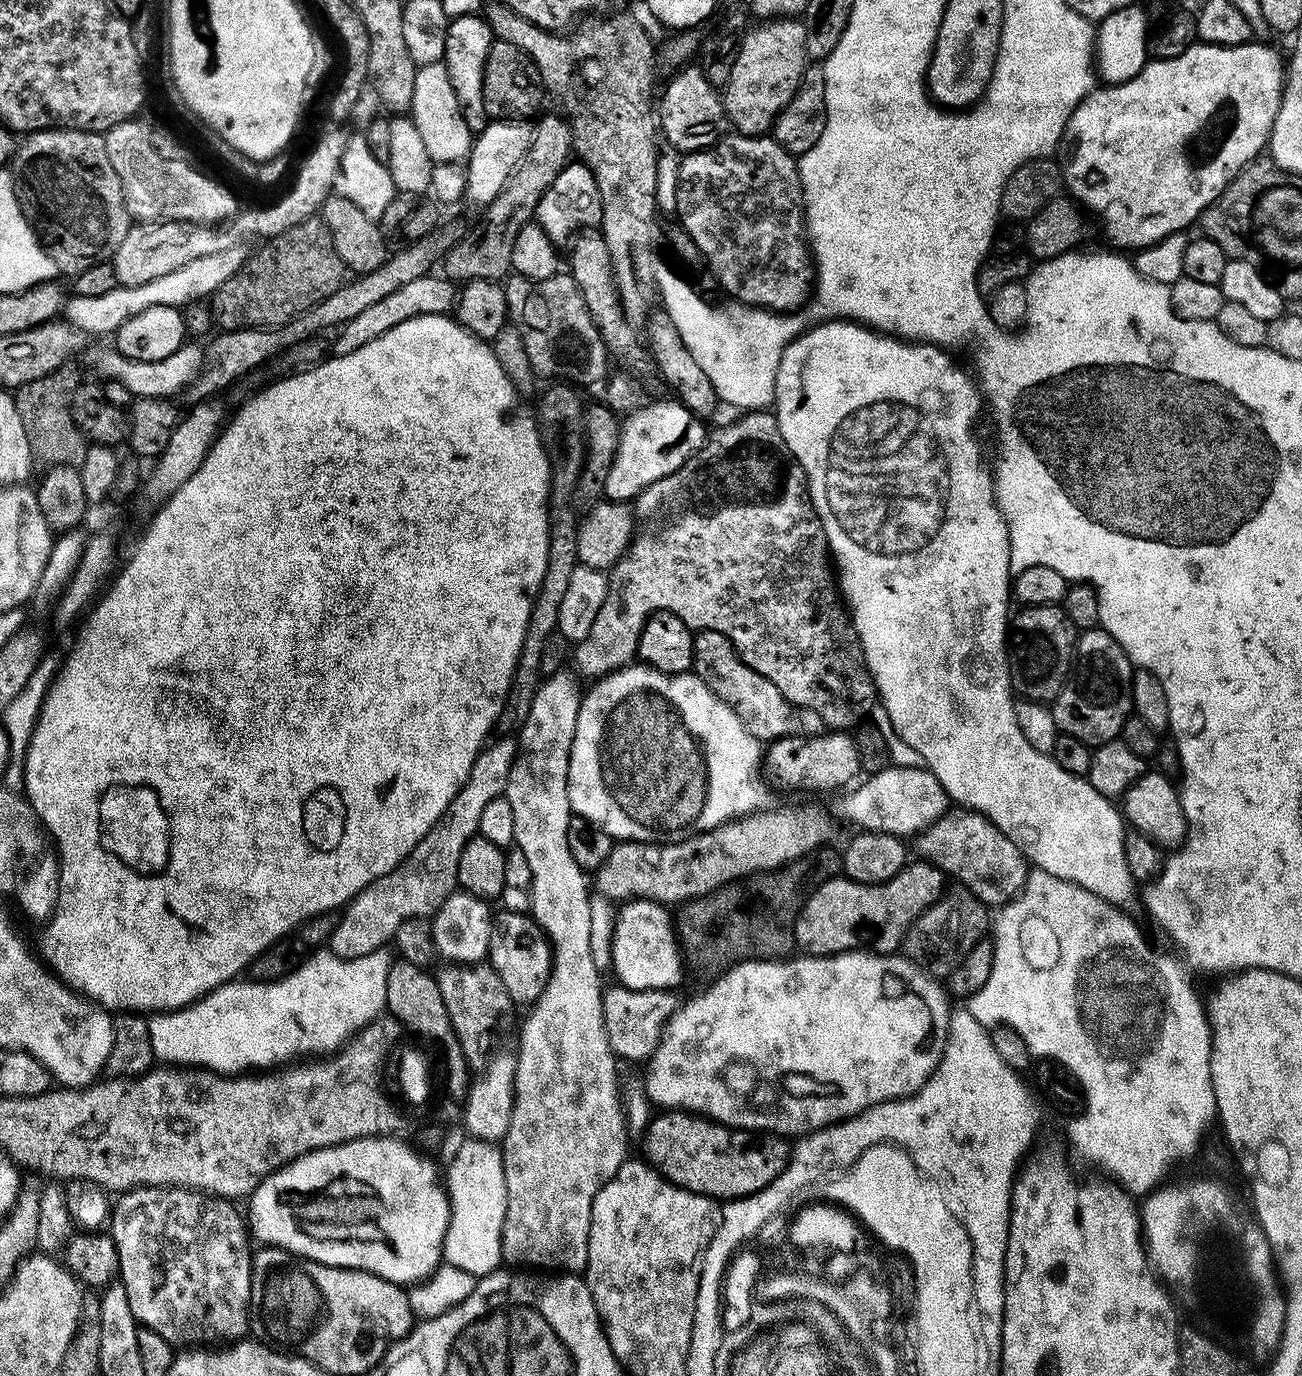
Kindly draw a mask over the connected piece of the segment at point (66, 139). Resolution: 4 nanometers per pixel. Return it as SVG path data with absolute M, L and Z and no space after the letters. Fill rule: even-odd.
M47 128L45 132L29 132L19 141L10 160L10 171L16 183L20 209L31 226L44 253L52 259L57 273L75 278L95 264L111 261L122 246L130 227L130 213L124 194L124 183L110 166L106 142L99 132L84 132L80 128Z

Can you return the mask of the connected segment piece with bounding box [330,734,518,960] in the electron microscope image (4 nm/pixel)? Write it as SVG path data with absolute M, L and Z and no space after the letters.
M508 734L499 738L501 740L493 739L481 748L462 790L454 794L454 802L450 802L442 818L438 818L436 825L422 838L422 842L418 842L418 846L414 846L412 853L401 860L394 871L367 884L339 913L330 941L330 950L338 958L362 958L385 947L406 918L431 917L442 902L457 891L458 858L462 858L466 842L479 833L478 821L482 818L482 810L486 810L486 802L494 802L494 798L504 795L510 770L516 761L517 741Z

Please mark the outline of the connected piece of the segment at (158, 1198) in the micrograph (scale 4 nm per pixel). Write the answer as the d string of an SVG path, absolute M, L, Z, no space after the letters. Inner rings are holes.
M145 1186L133 1188L121 1195L112 1205L112 1218L110 1221L110 1235L116 1244L120 1255L121 1265L136 1268L123 1281L126 1294L130 1298L130 1310L134 1314L137 1325L149 1328L152 1332L164 1336L168 1344L180 1344L176 1346L212 1346L217 1342L235 1342L249 1331L250 1321L248 1318L248 1307L250 1306L250 1294L252 1293L252 1257L254 1255L253 1245L250 1243L250 1229L245 1217L235 1208L233 1201L219 1196L210 1196L203 1192L194 1192L191 1188L170 1188L167 1186ZM140 1288L148 1296L140 1296ZM172 1296L184 1296L180 1304Z

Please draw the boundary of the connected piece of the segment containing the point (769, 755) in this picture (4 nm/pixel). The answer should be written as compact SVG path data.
M825 730L819 736L777 737L769 744L771 746L766 750L764 764L782 786L832 792L835 788L847 789L853 783L851 780L862 772L858 746L855 739L844 730Z

